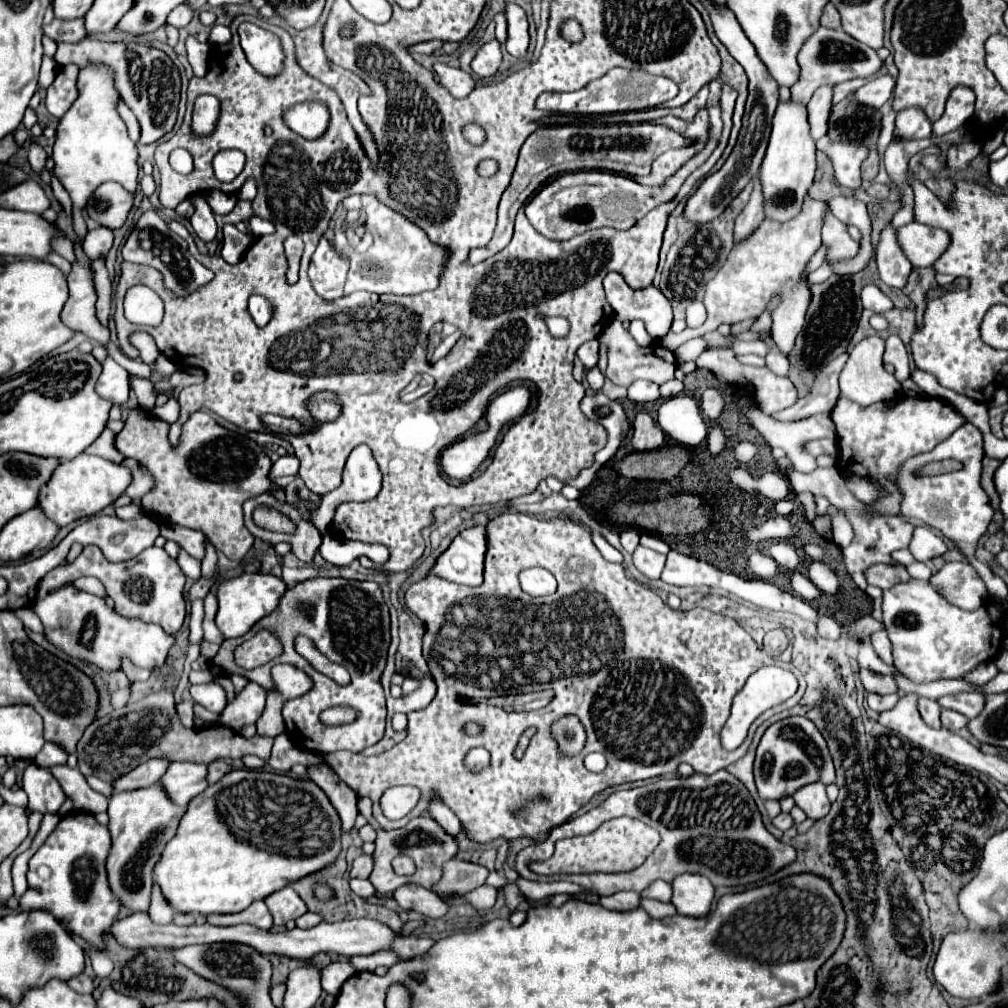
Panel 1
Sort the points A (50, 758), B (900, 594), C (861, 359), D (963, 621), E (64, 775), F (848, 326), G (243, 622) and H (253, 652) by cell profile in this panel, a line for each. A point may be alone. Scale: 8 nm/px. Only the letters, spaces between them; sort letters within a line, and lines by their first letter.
A
B D
C
E
F
G
H

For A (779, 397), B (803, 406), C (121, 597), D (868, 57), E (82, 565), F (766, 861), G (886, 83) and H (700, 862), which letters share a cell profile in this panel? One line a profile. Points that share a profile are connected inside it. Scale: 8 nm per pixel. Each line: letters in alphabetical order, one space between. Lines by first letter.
A
B
C E
D
F H
G

